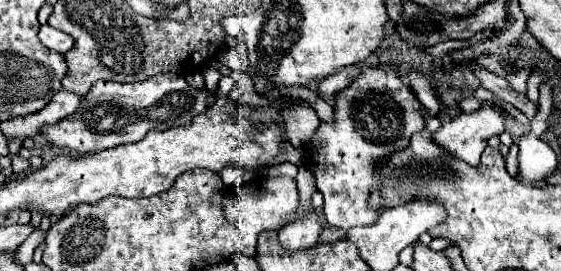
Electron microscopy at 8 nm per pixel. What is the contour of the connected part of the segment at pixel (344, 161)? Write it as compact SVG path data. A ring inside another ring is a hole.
M378 63L362 67L360 73L352 79L352 83L334 95L334 121L320 123L306 151L308 169L316 177L318 191L324 195L324 215L332 227L352 229L376 223L382 209L370 205L370 195L372 189L380 183L378 163L390 157L392 153L406 149L410 145L410 137L420 131L424 131L422 105L416 99L414 91L402 81L396 63Z

